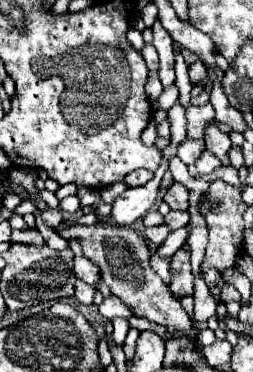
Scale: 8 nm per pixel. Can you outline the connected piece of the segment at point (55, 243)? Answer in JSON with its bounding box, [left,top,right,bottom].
[33,210,68,250]

